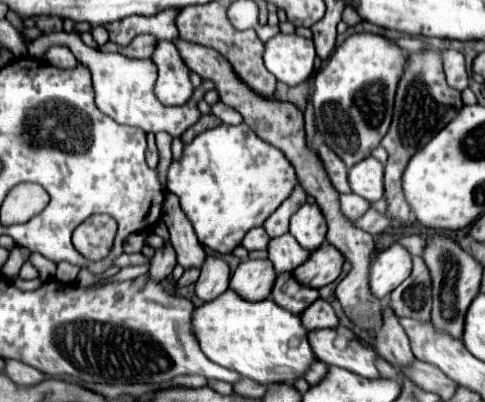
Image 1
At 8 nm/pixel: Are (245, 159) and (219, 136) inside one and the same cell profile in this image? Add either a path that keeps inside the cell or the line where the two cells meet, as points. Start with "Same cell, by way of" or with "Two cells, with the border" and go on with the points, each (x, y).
Same cell, by way of (232, 151)

